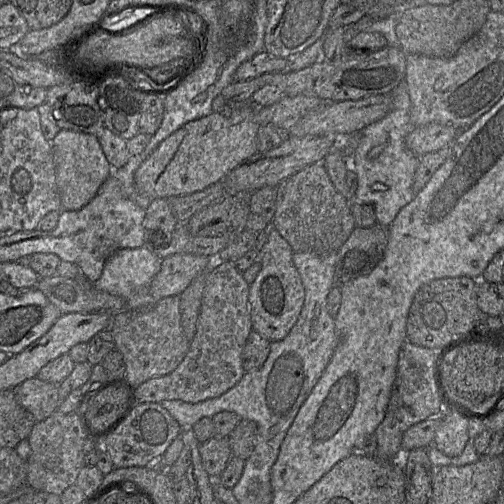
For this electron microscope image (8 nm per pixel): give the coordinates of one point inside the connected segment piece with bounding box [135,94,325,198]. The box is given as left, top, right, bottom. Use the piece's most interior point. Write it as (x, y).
(203, 151)

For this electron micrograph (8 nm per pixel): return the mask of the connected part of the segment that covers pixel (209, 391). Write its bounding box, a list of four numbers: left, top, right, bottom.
[131,262,253,403]

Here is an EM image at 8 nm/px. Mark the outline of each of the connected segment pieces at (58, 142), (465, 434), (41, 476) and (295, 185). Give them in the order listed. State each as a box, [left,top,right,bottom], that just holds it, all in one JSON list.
[[51,129,113,210],[434,412,469,456],[27,410,89,495],[271,163,355,253]]

